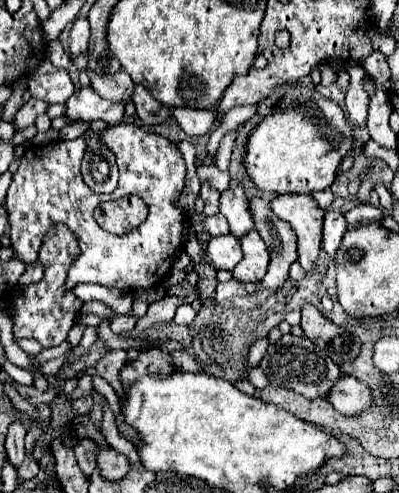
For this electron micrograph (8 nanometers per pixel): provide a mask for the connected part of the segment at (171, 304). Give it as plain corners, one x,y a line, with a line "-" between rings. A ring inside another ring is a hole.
190,295
185,298
176,296
168,297
149,305
147,314
140,318
135,325
138,331
144,331
147,328
163,322
170,322
173,320
177,307
181,304
191,304
197,299
196,295

